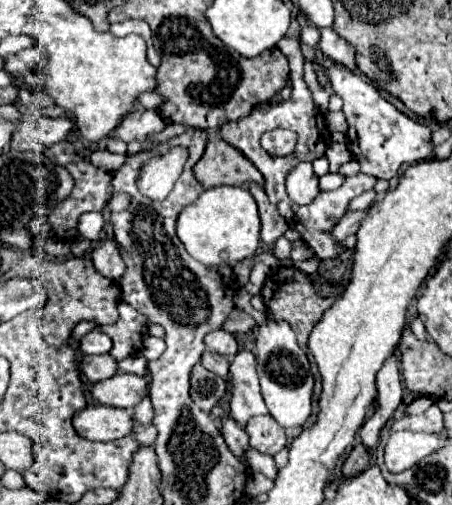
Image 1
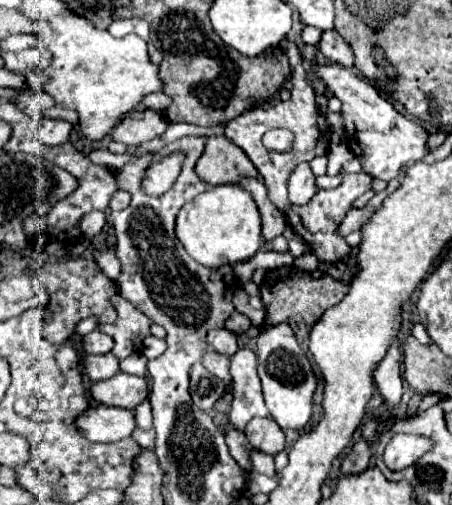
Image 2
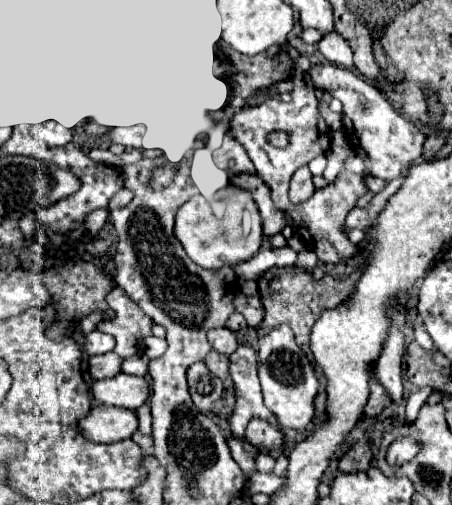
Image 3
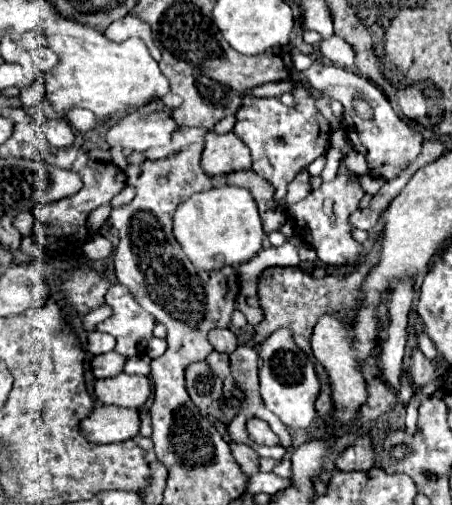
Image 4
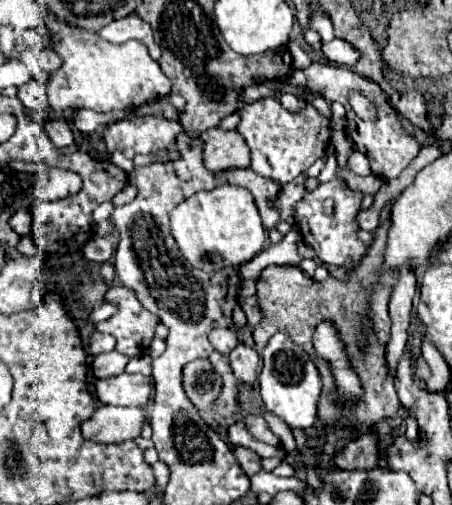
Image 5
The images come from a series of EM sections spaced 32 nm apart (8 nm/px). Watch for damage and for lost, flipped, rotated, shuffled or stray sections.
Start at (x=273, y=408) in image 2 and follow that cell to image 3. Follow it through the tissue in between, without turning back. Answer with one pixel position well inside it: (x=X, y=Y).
(x=287, y=377)

